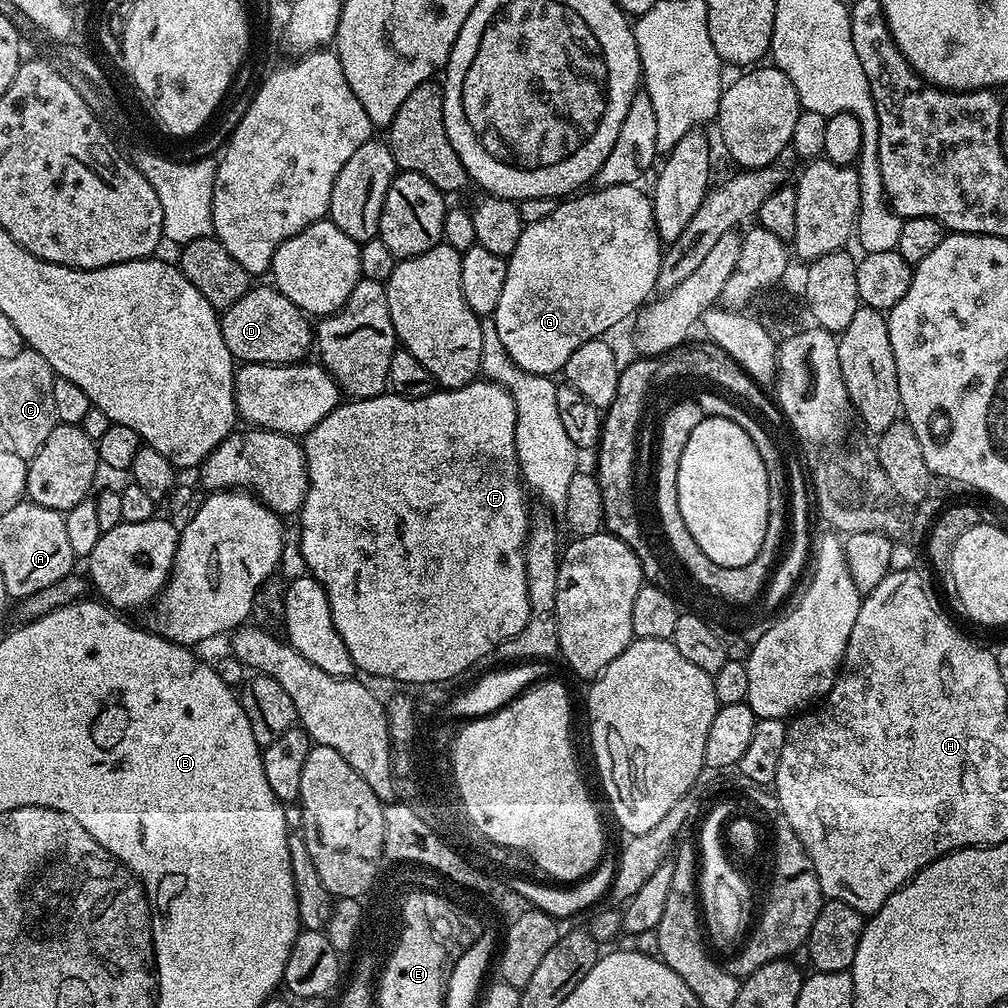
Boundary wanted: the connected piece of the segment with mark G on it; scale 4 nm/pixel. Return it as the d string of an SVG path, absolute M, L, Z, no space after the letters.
M636 184L614 185L606 188L599 187L597 190L593 190L594 192L585 191L583 194L573 195L571 198L557 203L555 210L546 218L542 218L542 222L529 224L521 232L518 246L514 246L511 256L507 257L506 286L502 286L502 298L498 298L494 319L498 339L501 340L502 346L506 346L506 354L522 370L526 370L530 374L551 377L563 373L570 354L574 354L574 350L578 350L578 346L591 340L601 339L606 334L604 332L622 323L629 315L629 318L635 315L653 295L657 284L658 268L664 252L662 241L656 232L651 197L645 191L643 193L640 188Z

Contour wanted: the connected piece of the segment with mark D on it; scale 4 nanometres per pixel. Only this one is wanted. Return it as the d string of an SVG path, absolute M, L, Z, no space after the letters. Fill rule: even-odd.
M265 282L257 286L249 287L238 302L234 302L229 308L223 309L220 316L220 329L222 338L226 338L226 350L230 350L233 361L246 364L299 364L304 356L314 348L314 328L309 317L286 298L286 294L279 292L271 283Z

